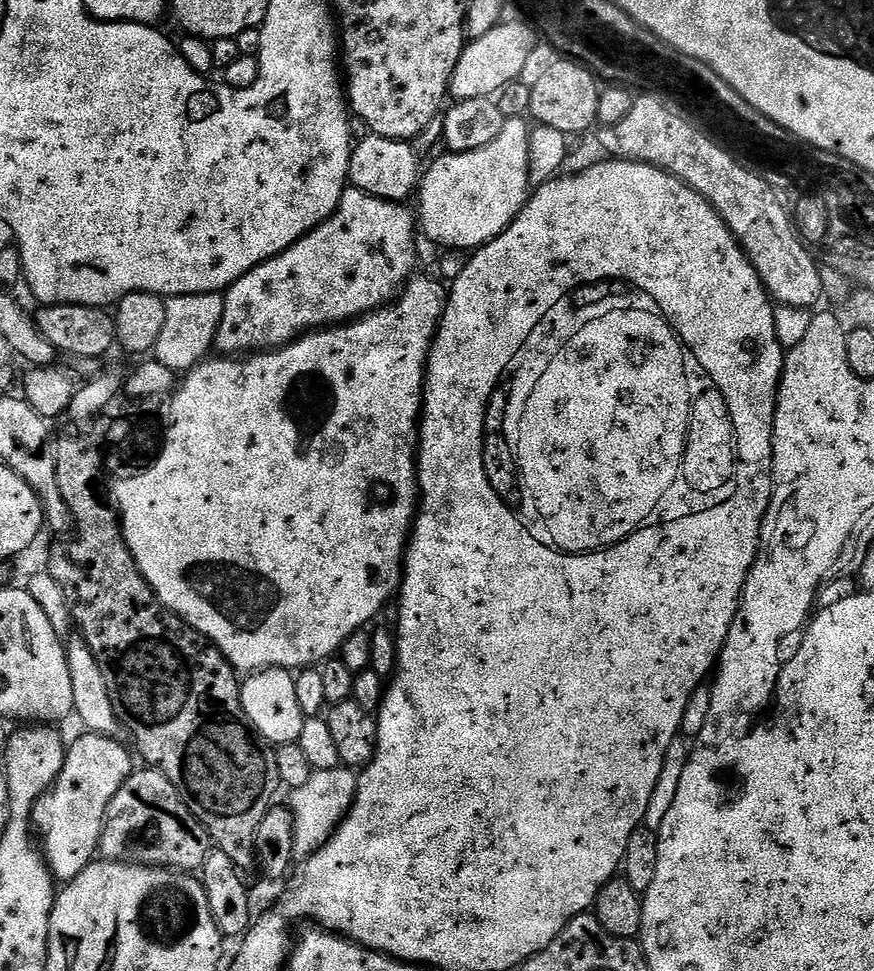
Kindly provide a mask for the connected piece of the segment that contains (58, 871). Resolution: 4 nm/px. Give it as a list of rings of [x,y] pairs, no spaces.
[[[85,731],[76,741],[67,745],[64,754],[64,765],[59,774],[56,775],[56,782],[40,797],[39,802],[32,807],[32,823],[38,843],[44,854],[44,861],[48,864],[53,877],[57,881],[67,882],[72,880],[82,870],[86,870],[88,864],[97,859],[100,846],[100,835],[106,818],[106,810],[118,794],[120,787],[128,781],[134,771],[132,765],[133,753],[123,748],[119,739],[110,736],[99,736],[97,732]]]

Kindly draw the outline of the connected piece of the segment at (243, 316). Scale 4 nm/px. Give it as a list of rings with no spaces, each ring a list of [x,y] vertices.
[[[353,186],[345,188],[342,198],[336,207],[336,212],[331,218],[319,224],[314,230],[310,230],[298,242],[291,244],[282,254],[262,262],[257,268],[250,270],[242,278],[238,278],[238,282],[234,282],[232,287],[223,293],[224,313],[222,314],[222,322],[218,326],[218,334],[214,345],[215,351],[220,354],[252,354],[257,350],[282,348],[294,340],[299,340],[301,336],[309,332],[314,332],[321,328],[331,328],[337,324],[347,324],[360,319],[362,316],[367,316],[369,312],[374,312],[377,308],[391,305],[404,285],[412,279],[417,271],[416,232],[418,236],[418,220],[413,213],[411,216],[404,208],[406,207],[403,203],[385,200],[382,197],[374,197],[362,189]]]

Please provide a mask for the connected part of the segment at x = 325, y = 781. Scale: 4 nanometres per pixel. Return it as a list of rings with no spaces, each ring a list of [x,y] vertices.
[[[343,766],[334,770],[314,770],[304,785],[289,793],[288,809],[293,814],[294,853],[297,857],[307,858],[328,843],[356,800],[357,782],[357,773]]]

